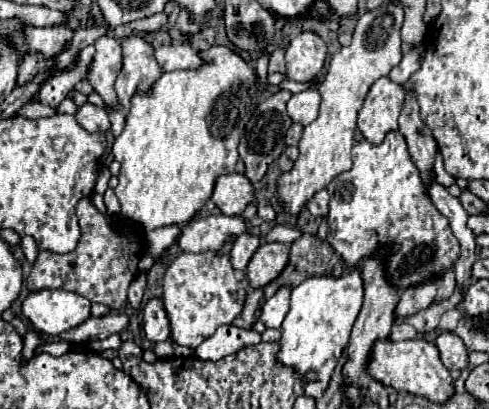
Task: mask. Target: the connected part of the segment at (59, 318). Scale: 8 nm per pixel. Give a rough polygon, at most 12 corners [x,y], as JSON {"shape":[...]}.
{"shape":[[67,290],[23,300],[33,330],[59,336],[91,316],[91,302]]}

